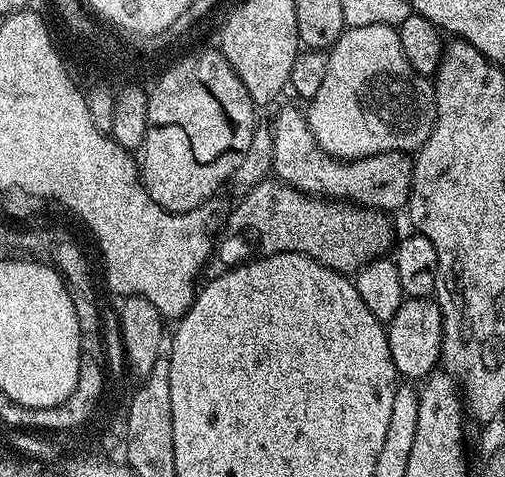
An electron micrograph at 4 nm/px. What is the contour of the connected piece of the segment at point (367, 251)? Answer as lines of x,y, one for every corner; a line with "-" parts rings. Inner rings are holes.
277,179
262,181
246,194
239,196
236,202
238,206
231,211
230,218
226,221
226,230
223,233
221,230
213,254
206,263
204,273
207,278
218,277
235,265
281,253
308,255
338,273
354,275
370,261
387,256
396,241
394,229
386,218
389,216
383,210
355,205
353,201
339,201
313,193
302,193
296,187

